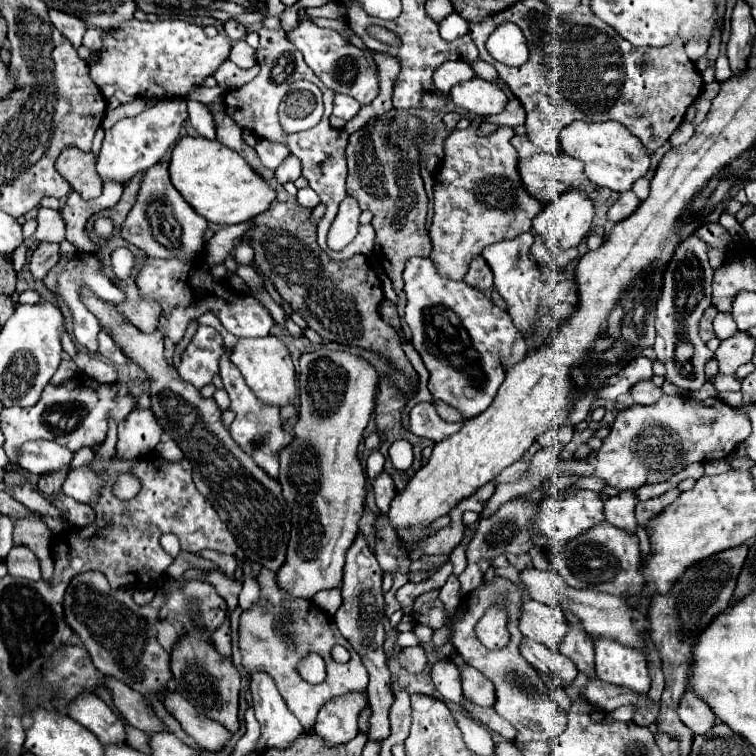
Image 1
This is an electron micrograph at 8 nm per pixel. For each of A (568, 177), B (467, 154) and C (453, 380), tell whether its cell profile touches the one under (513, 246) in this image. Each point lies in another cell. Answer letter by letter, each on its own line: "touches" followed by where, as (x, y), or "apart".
A: apart
B: touches (506, 239)
C: touches (514, 323)

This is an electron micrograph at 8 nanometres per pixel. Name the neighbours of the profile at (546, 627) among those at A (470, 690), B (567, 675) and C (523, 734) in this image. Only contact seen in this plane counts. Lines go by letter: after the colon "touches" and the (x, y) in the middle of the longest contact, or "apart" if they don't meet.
A: apart
B: touches (541, 643)
C: touches (517, 620)

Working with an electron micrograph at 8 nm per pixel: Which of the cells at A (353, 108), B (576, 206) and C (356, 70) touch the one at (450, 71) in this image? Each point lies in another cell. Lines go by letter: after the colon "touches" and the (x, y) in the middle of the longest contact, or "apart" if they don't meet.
A: apart
B: apart
C: apart

